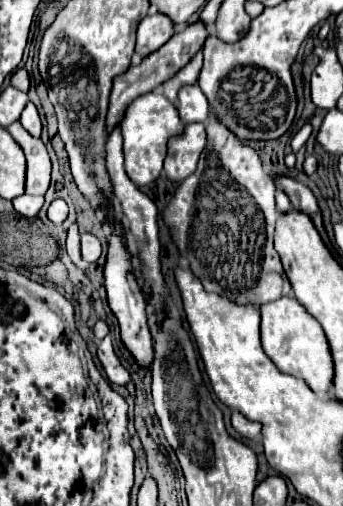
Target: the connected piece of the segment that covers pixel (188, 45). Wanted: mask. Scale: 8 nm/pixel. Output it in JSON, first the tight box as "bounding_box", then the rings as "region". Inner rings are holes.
{"bounding_box":[105,21,207,135],"region":[[[195,21],[195,23],[191,23],[189,27],[185,27],[183,31],[175,33],[175,35],[171,37],[171,41],[167,41],[159,51],[147,55],[147,57],[141,61],[141,65],[129,67],[127,73],[115,77],[115,79],[113,79],[111,97],[109,97],[107,119],[105,119],[105,131],[107,131],[107,135],[121,123],[123,113],[125,113],[125,109],[129,107],[129,103],[131,103],[135,97],[139,97],[139,95],[143,95],[143,93],[149,93],[149,91],[157,89],[163,81],[167,81],[169,77],[173,77],[173,73],[177,73],[177,69],[181,69],[181,67],[183,67],[201,47],[203,47],[205,37],[207,37],[207,29],[205,29],[199,21]]]}

